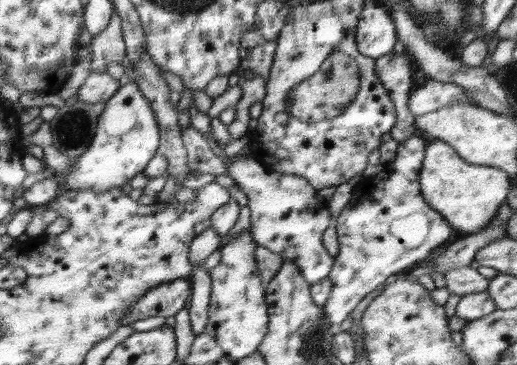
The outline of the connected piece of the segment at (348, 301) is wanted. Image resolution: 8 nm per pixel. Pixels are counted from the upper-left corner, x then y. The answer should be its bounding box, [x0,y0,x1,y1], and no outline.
[323,134,450,330]

